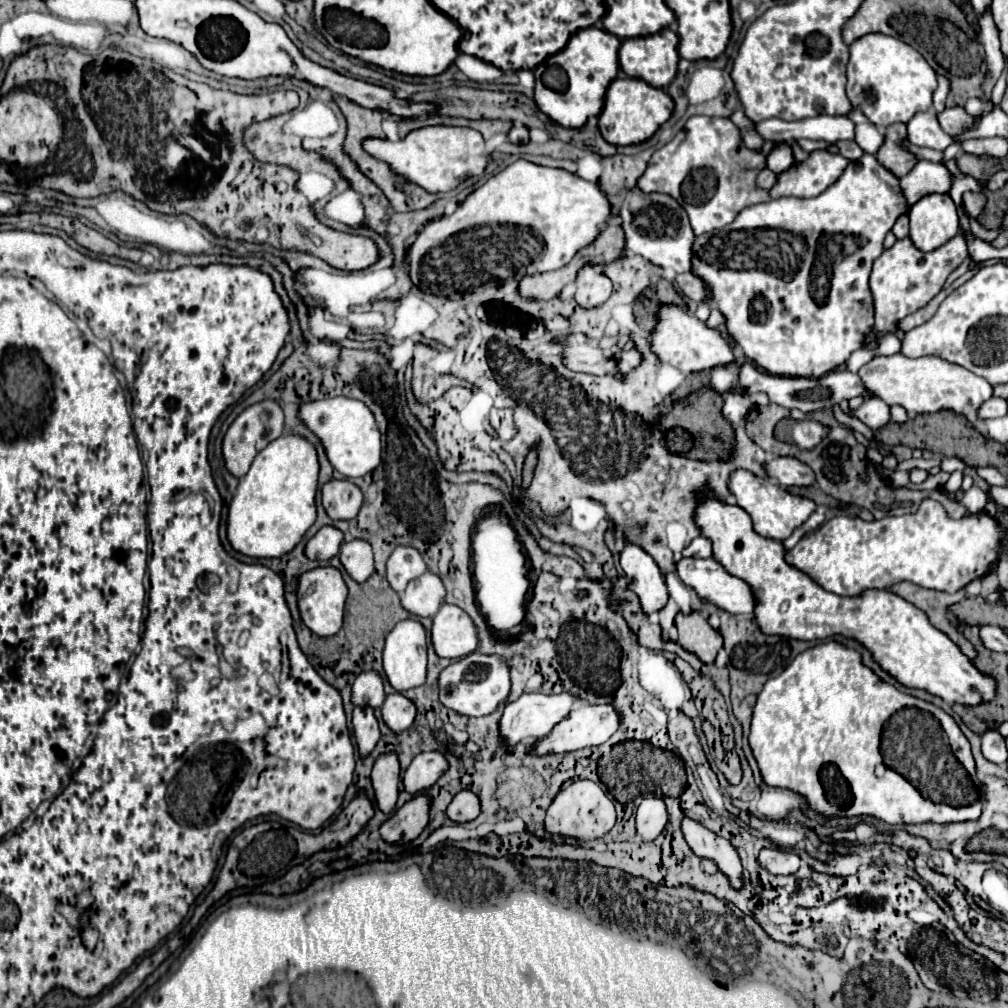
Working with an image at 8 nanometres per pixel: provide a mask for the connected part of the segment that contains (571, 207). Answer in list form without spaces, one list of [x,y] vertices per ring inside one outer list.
[[[516,160],[460,202],[452,216],[442,216],[440,220],[432,220],[422,226],[408,252],[410,278],[428,294],[462,296],[488,282],[506,278],[522,280],[528,274],[556,270],[568,264],[578,250],[592,244],[600,236],[610,214],[610,200],[596,182],[586,182],[560,168],[546,168],[528,160]]]

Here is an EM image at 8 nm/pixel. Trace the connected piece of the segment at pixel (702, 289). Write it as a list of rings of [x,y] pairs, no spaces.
[[[692,272],[688,274],[680,274],[676,276],[680,288],[682,288],[682,294],[694,302],[712,302],[712,292],[710,288],[704,284],[704,280]]]

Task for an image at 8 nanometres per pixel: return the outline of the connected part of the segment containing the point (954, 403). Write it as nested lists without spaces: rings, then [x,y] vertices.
[[[904,354],[894,356],[876,356],[866,366],[858,370],[858,376],[864,380],[864,386],[886,404],[902,406],[908,414],[924,414],[924,412],[938,412],[938,410],[952,410],[956,414],[968,416],[974,414],[988,398],[992,398],[992,384],[984,378],[976,376],[974,372],[950,364],[936,356],[924,358],[908,358]]]

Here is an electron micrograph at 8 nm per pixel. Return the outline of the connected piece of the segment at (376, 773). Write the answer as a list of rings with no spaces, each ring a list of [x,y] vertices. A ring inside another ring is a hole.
[[[396,752],[380,754],[374,762],[372,786],[374,786],[374,792],[376,792],[376,804],[386,814],[390,814],[396,806],[398,782],[400,782],[398,754]]]

